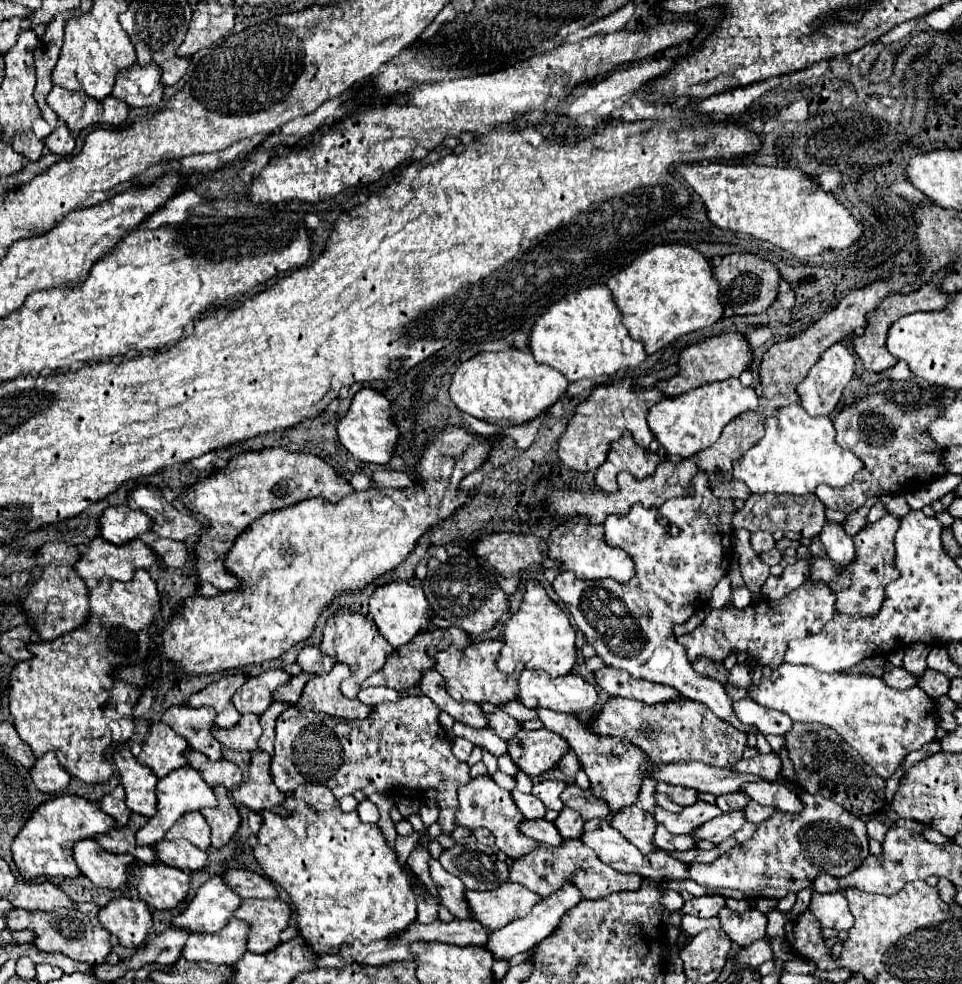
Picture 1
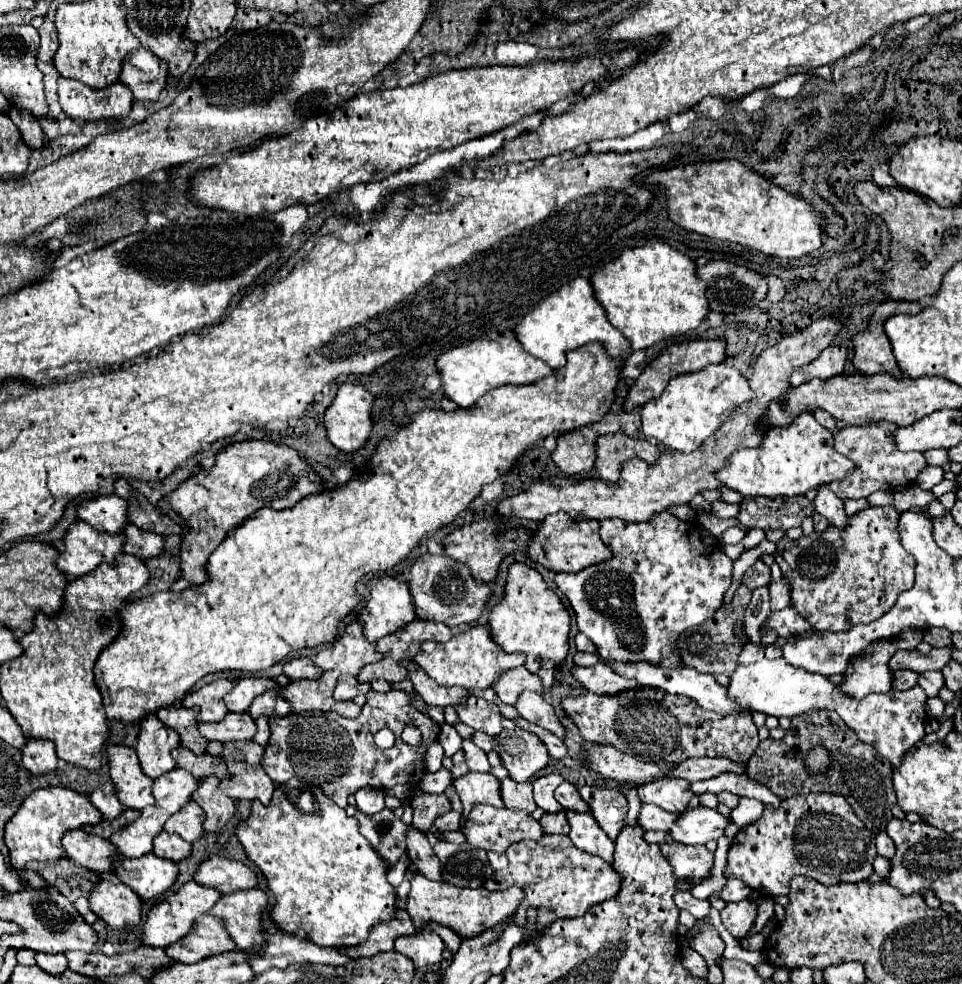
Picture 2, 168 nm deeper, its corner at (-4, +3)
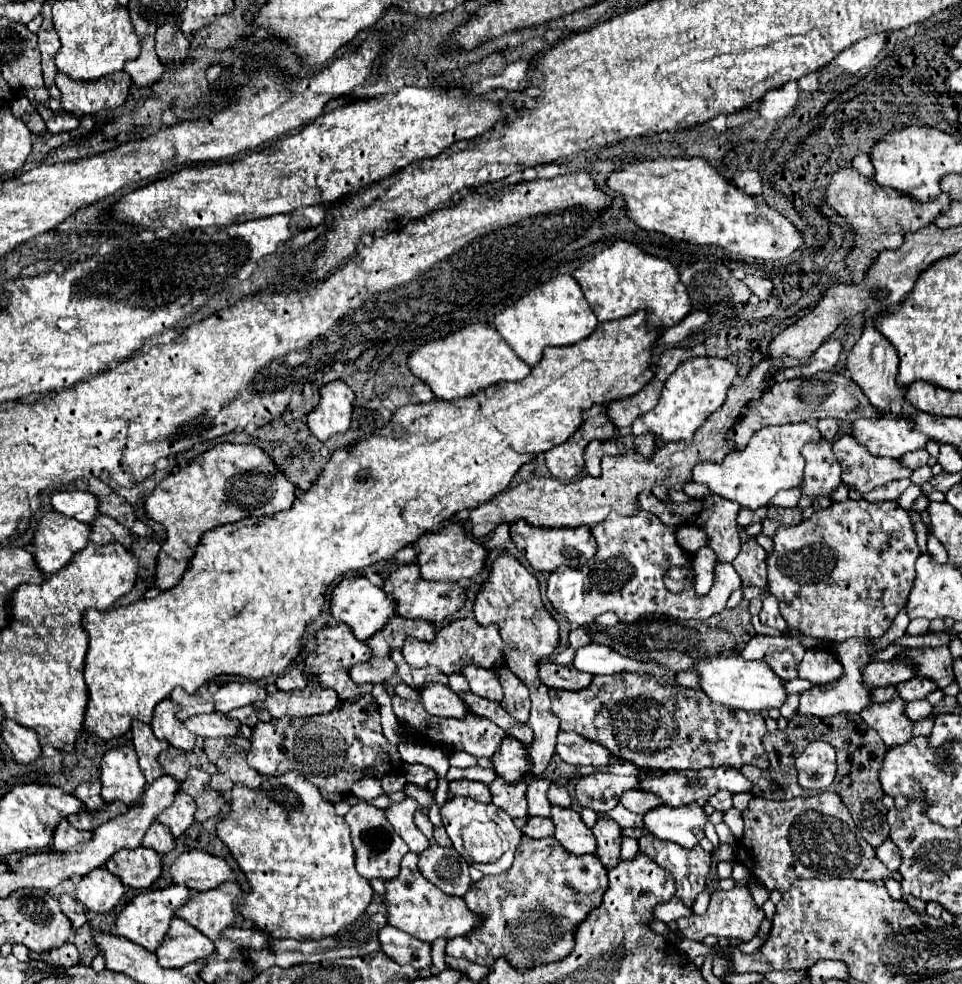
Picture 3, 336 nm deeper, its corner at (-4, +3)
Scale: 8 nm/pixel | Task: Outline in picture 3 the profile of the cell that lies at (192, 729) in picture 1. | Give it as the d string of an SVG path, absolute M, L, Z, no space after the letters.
M170 698L156 704L154 718L150 722L154 736L160 740L162 738L168 740L168 744L178 750L194 750L196 736L190 730L186 730L186 726L174 714L176 714L176 702L172 702Z

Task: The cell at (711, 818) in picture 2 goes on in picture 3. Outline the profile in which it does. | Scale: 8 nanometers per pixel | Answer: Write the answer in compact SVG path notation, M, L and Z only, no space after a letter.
M692 802L688 806L670 808L658 806L644 814L642 824L644 828L660 840L676 842L684 848L694 848L704 838L704 824L706 824L704 810Z

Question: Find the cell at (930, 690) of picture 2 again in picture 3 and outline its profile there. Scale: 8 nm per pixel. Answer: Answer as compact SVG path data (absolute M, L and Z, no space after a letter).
M910 678L906 682L896 684L896 692L902 700L912 702L912 700L922 700L926 698L930 692L934 692L938 686L934 682L928 682L926 678Z

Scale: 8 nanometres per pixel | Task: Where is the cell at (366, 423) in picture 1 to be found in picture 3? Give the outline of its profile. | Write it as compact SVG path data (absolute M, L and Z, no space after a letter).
M342 380L328 382L318 392L320 400L306 418L310 432L320 442L326 442L330 436L346 432L350 428L354 392Z

